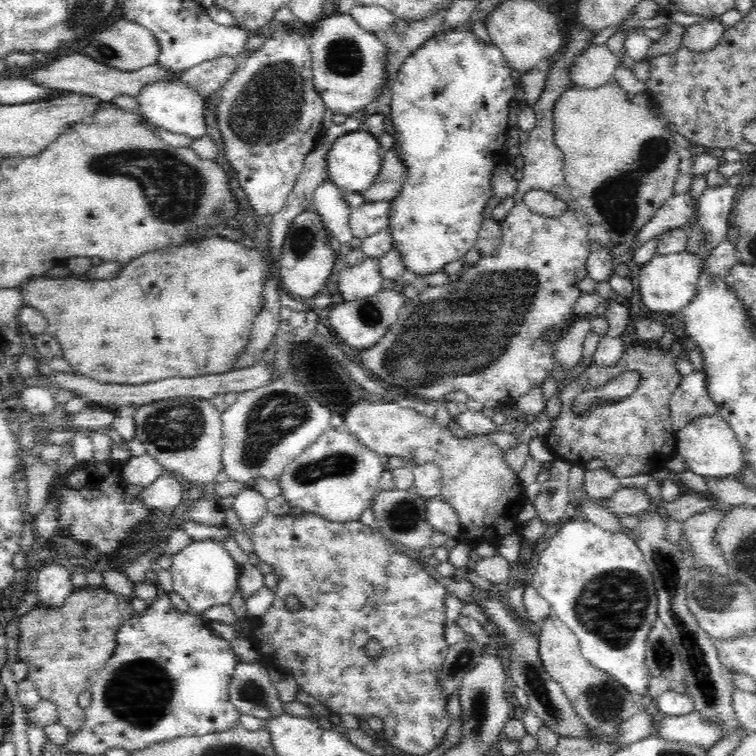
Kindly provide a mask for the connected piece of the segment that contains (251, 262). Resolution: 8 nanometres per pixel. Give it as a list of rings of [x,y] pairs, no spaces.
[[[212,235],[203,238],[198,244],[186,244],[186,246],[170,248],[170,250],[162,250],[162,252],[146,252],[144,256],[123,265],[118,276],[110,279],[80,280],[78,277],[72,276],[51,279],[46,274],[42,274],[34,276],[26,284],[22,284],[20,289],[24,293],[24,304],[37,309],[46,318],[47,328],[44,332],[58,339],[62,345],[62,351],[64,351],[63,358],[79,374],[101,383],[138,386],[176,377],[201,377],[234,370],[233,362],[236,362],[239,354],[246,348],[251,339],[253,323],[262,311],[264,282],[266,282],[266,261],[258,250],[250,247],[249,243],[244,241],[233,242],[224,237]]]

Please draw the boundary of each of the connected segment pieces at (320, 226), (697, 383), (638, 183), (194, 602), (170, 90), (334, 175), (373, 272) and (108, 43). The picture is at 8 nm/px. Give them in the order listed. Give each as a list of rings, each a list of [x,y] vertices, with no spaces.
[[[312,208],[298,214],[290,224],[278,267],[281,286],[291,297],[301,301],[325,291],[324,284],[332,276],[332,268],[337,261],[337,254],[329,244],[330,238],[321,217]]]
[[[694,371],[681,378],[680,384],[672,393],[670,403],[670,417],[674,430],[684,428],[697,416],[718,412],[717,404],[709,397],[703,371]]]
[[[612,77],[606,84],[593,89],[581,89],[572,86],[570,89],[566,89],[566,92],[559,96],[554,107],[554,134],[555,143],[564,155],[564,175],[566,185],[571,193],[571,201],[575,201],[582,207],[582,211],[590,218],[591,225],[602,226],[609,233],[611,244],[617,248],[632,245],[638,236],[640,231],[650,220],[652,216],[656,214],[658,208],[662,207],[662,204],[666,200],[669,200],[673,195],[674,185],[679,175],[679,162],[682,155],[672,137],[672,133],[666,128],[666,121],[662,117],[654,117],[654,115],[646,107],[637,105],[630,101],[630,95],[626,90],[622,89],[622,86]]]
[[[192,538],[192,542],[174,554],[170,560],[173,590],[188,602],[190,611],[202,613],[217,604],[228,604],[234,598],[240,566],[217,541],[196,541]]]
[[[177,78],[172,80],[160,80],[150,86],[146,86],[136,100],[141,114],[156,127],[166,129],[174,134],[185,134],[192,138],[200,138],[208,134],[206,125],[206,104],[204,99],[193,88],[180,82]]]
[[[358,129],[357,131],[344,134],[334,140],[332,148],[326,154],[326,165],[328,165],[329,178],[334,184],[349,192],[362,193],[374,185],[382,168],[382,157],[380,157],[380,143],[378,137],[372,133]]]
[[[367,257],[360,264],[345,266],[334,286],[337,300],[349,301],[378,294],[385,281],[378,265],[378,259]]]
[[[120,19],[110,25],[108,30],[100,34],[90,36],[90,44],[84,48],[84,52],[92,59],[116,68],[121,71],[136,71],[150,65],[156,65],[160,56],[160,45],[152,31],[130,20]]]

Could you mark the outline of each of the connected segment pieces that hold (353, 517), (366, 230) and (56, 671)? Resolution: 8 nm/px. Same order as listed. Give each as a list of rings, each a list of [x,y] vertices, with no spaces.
[[[329,427],[314,444],[304,448],[303,454],[296,458],[278,478],[282,495],[293,511],[308,512],[322,516],[332,522],[345,523],[359,520],[360,514],[372,506],[374,497],[380,492],[380,478],[384,472],[384,464],[380,455],[364,446],[344,427]]]
[[[382,200],[382,202],[367,203],[365,206],[352,209],[350,214],[350,229],[353,236],[363,240],[373,236],[380,230],[389,226],[393,202]]]
[[[87,585],[83,589],[74,590],[60,608],[45,610],[36,606],[19,621],[18,660],[28,666],[27,679],[36,686],[39,697],[50,700],[56,705],[57,724],[66,727],[70,735],[76,735],[86,721],[85,710],[81,709],[79,704],[80,694],[91,690],[106,662],[114,656],[119,626],[134,612],[131,601],[119,598],[103,587],[90,589]]]

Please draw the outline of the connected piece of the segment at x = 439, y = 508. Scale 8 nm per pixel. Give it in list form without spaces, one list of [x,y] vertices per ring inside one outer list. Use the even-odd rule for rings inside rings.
[[[442,495],[426,500],[426,521],[434,527],[434,530],[443,532],[449,536],[446,548],[452,550],[457,543],[457,537],[461,534],[460,519],[454,511],[454,507],[442,499]]]

